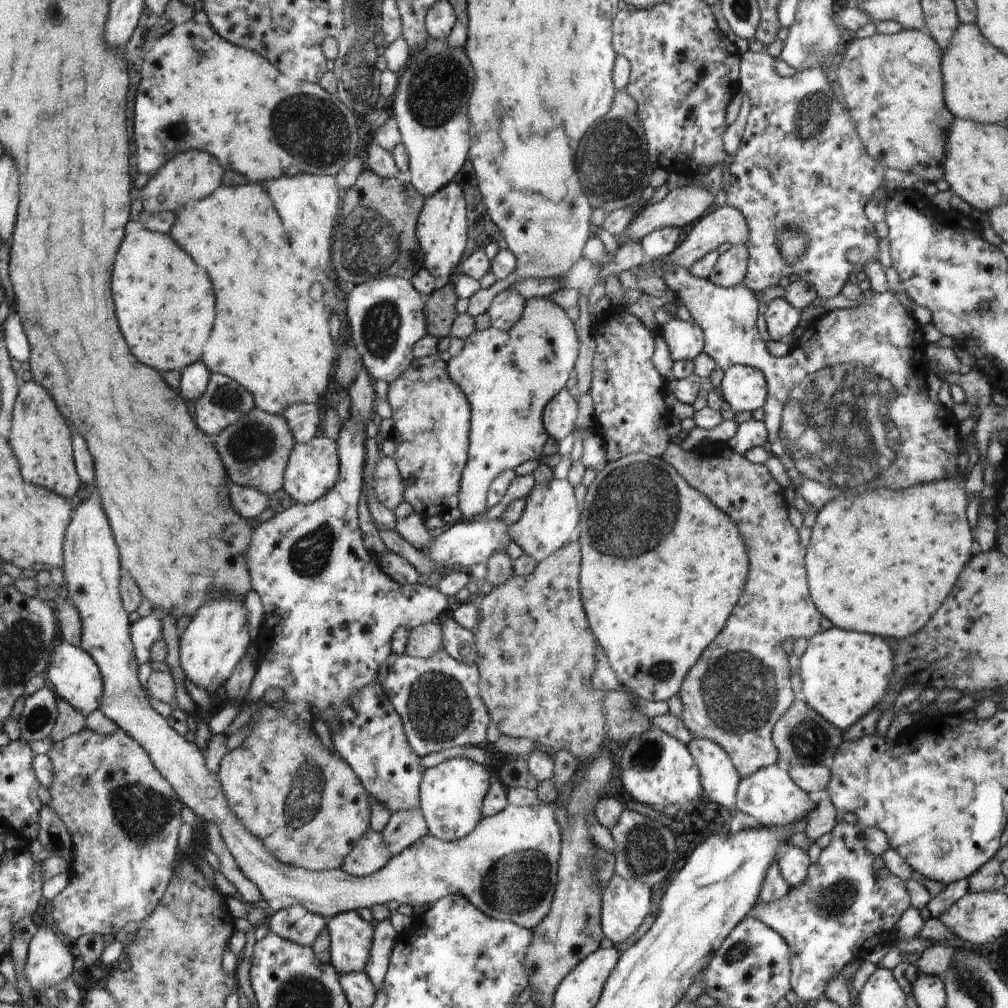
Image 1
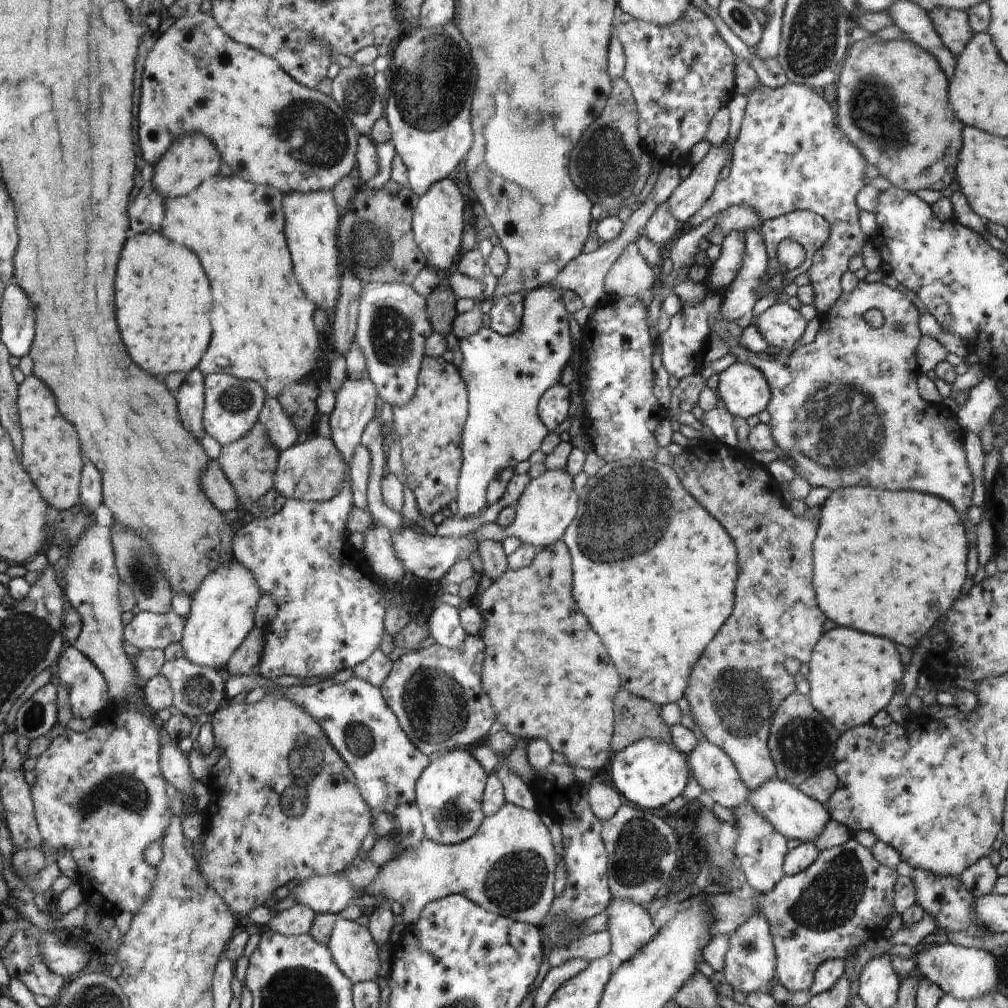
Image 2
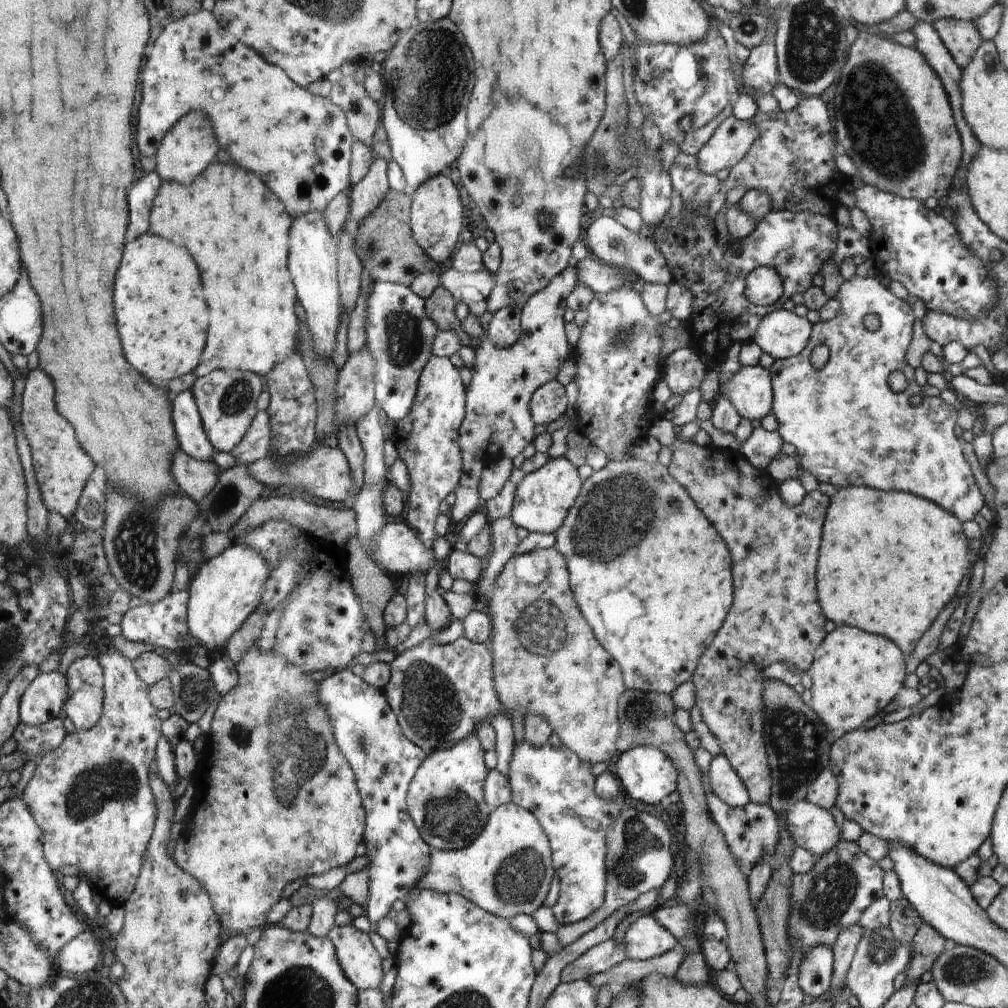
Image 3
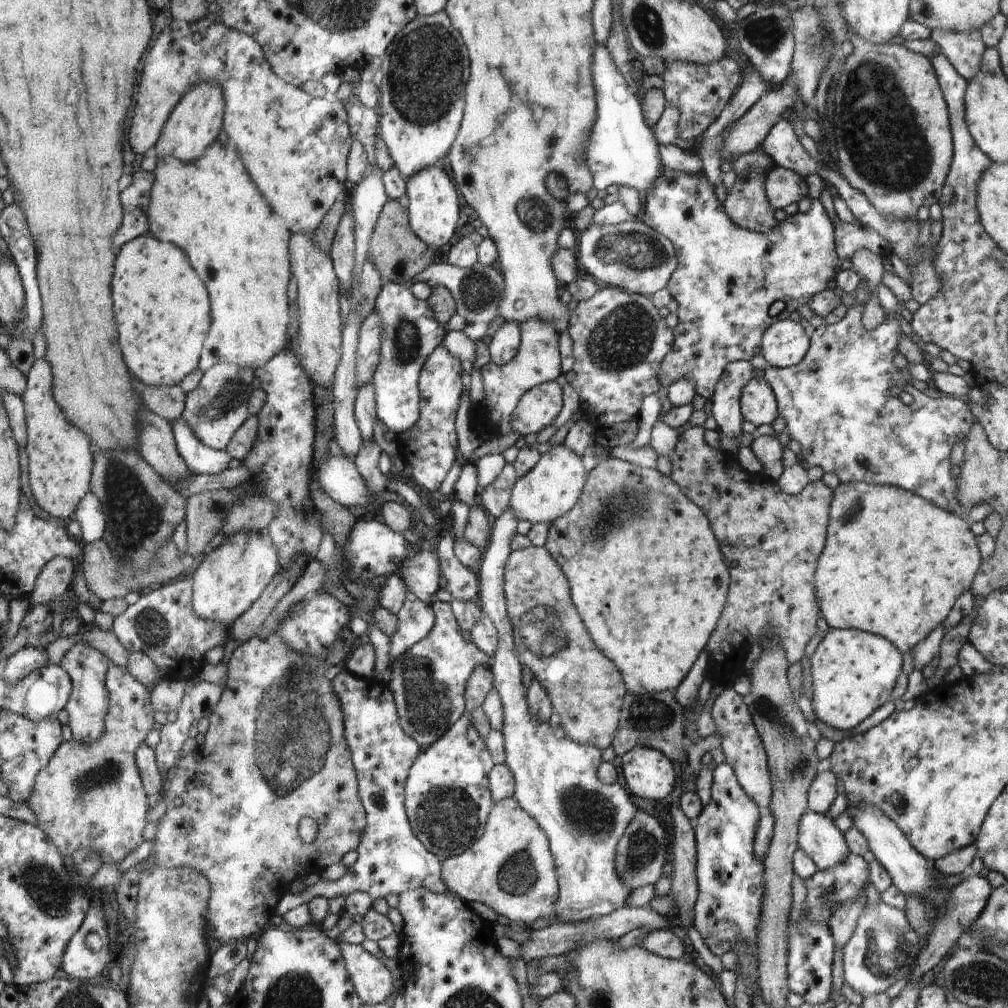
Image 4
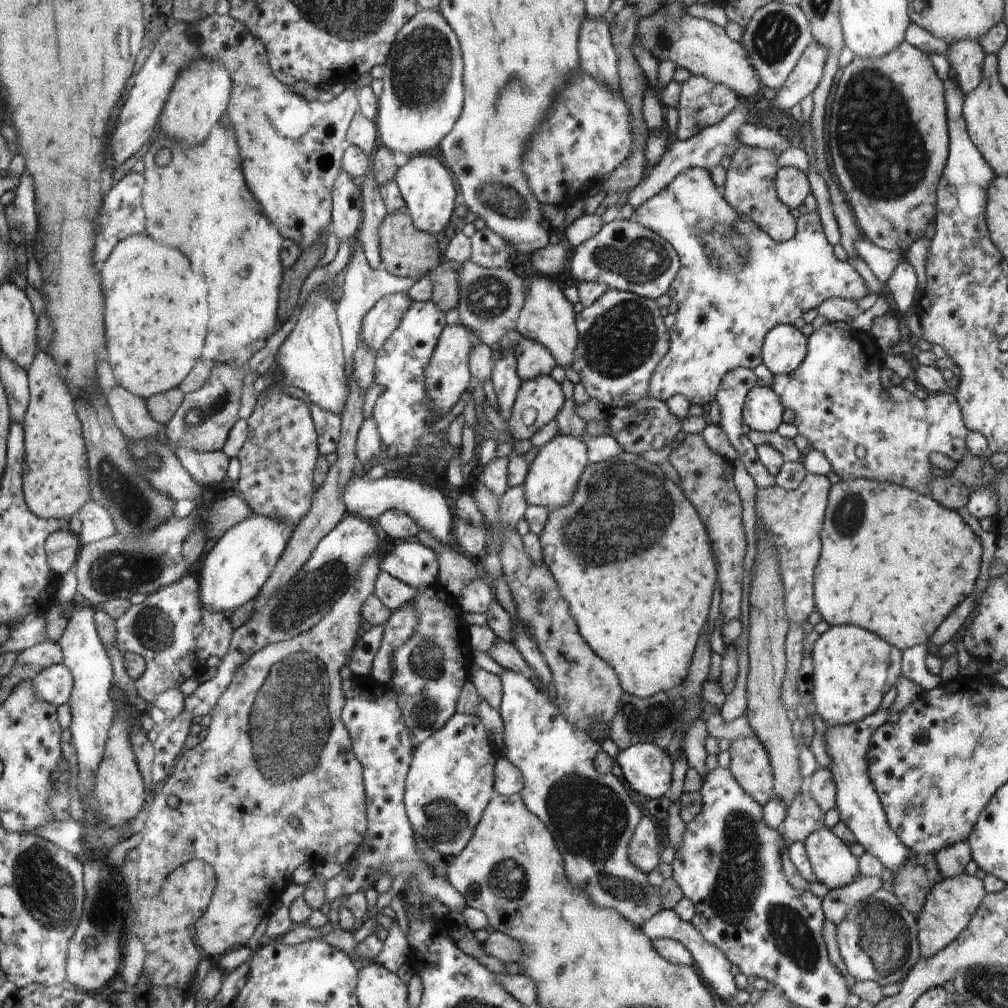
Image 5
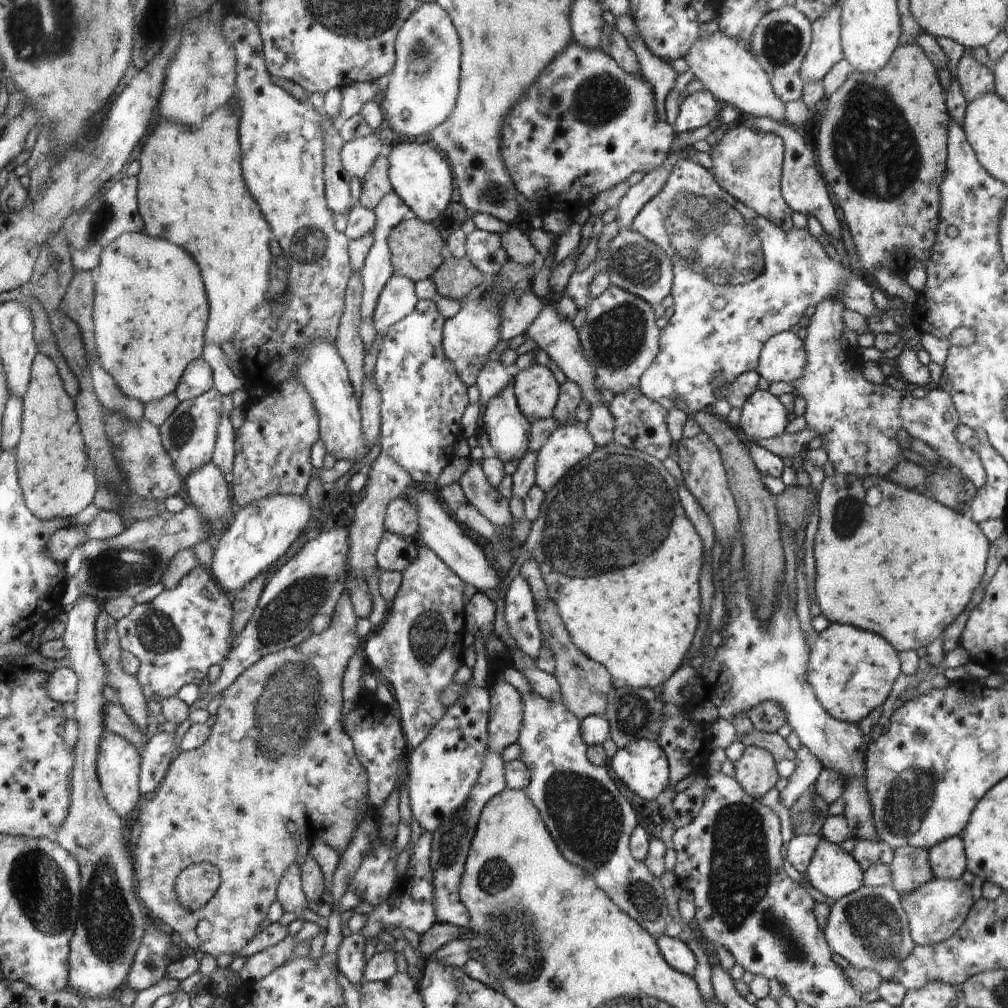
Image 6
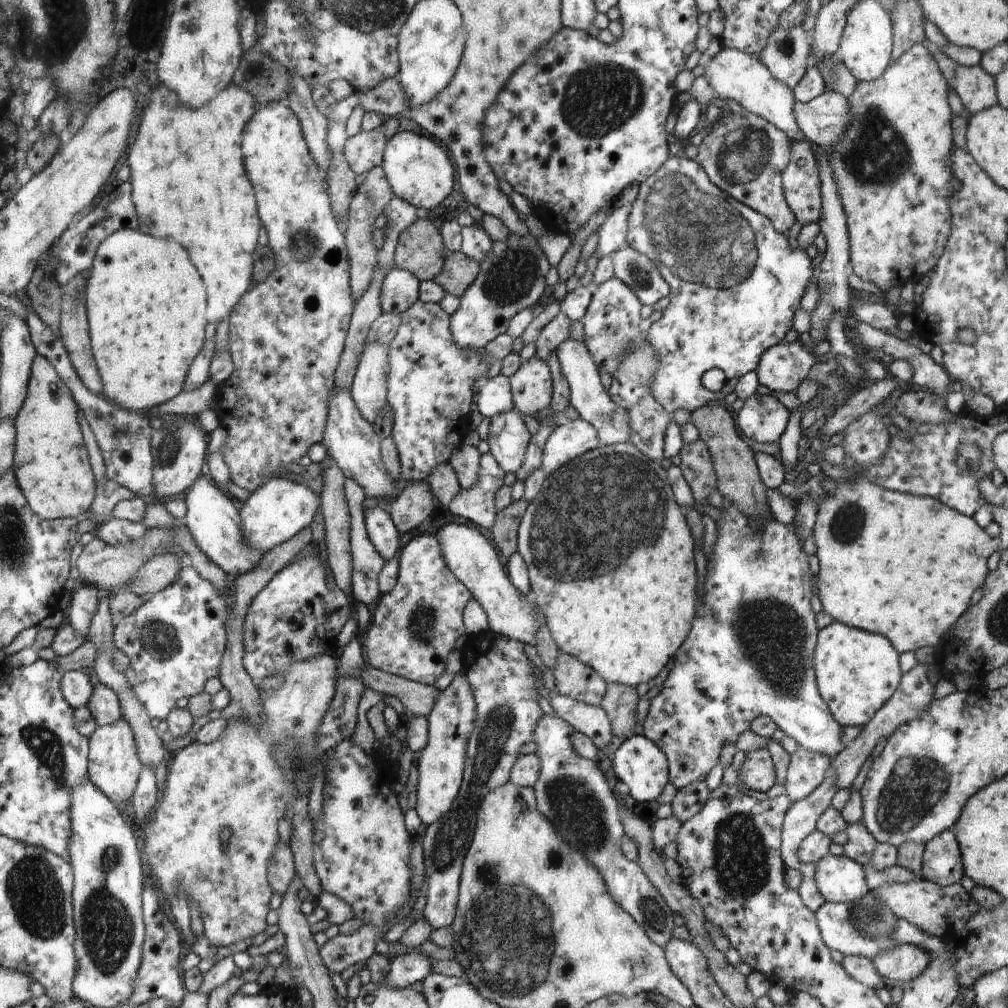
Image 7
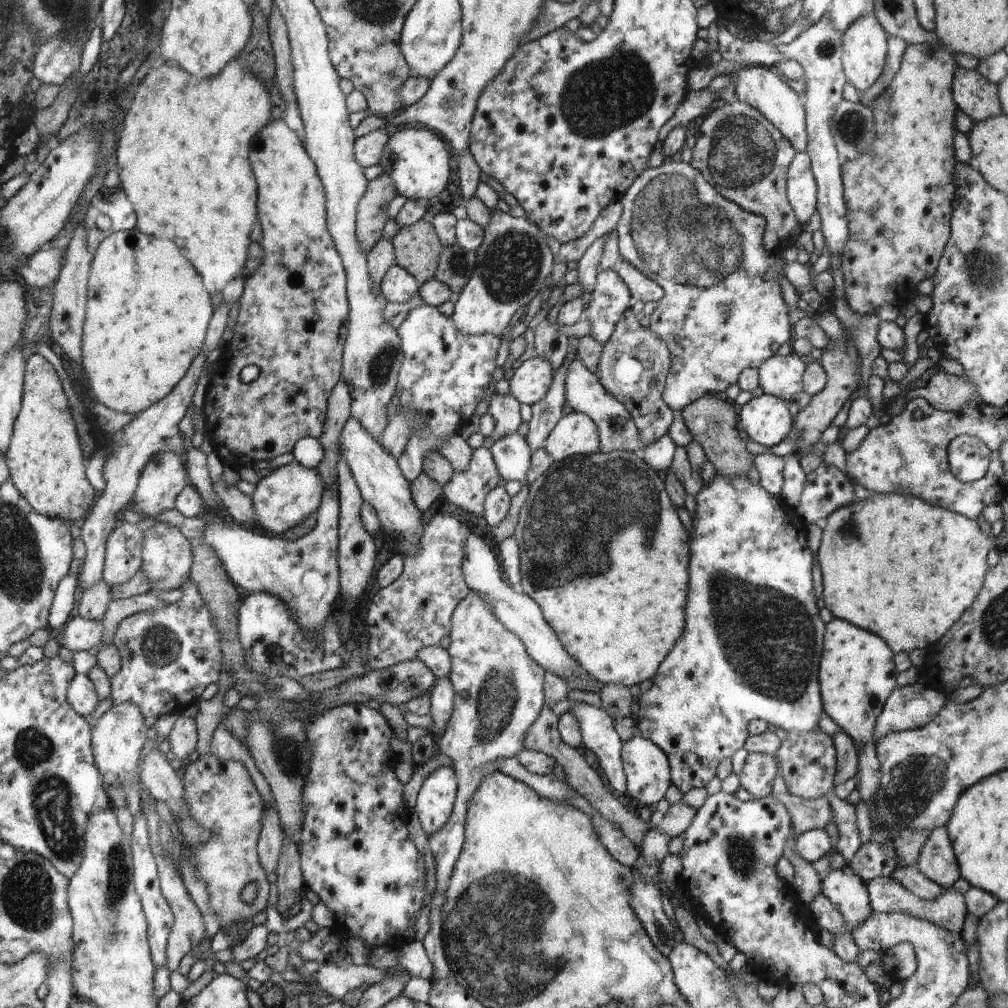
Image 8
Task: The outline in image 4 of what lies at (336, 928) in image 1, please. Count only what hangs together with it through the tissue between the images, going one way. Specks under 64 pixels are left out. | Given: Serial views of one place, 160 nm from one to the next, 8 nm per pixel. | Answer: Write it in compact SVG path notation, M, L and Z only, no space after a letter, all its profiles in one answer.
M340 941L347 971L355 981L355 989L365 1005L386 1003L392 996L392 976L390 970L374 956L370 956L362 945Z

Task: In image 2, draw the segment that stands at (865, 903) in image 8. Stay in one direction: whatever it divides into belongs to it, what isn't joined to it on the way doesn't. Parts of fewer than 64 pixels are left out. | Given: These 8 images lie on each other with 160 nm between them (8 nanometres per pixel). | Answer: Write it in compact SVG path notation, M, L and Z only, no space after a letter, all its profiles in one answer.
M774 778L764 783L760 788L749 791L747 802L750 803L761 815L764 815L772 826L786 838L800 840L802 843L812 843L816 836L824 830L830 816L824 810L820 801L814 800L802 792L800 788Z

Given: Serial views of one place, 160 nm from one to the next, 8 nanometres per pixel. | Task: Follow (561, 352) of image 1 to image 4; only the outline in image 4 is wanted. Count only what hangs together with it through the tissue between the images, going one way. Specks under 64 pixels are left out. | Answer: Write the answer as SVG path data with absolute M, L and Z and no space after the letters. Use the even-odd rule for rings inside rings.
M530 319L519 326L521 341L516 356L505 365L485 364L480 372L485 390L483 400L484 408L490 416L494 416L498 428L502 432L513 431L511 418L519 398L531 388L540 383L556 381L560 376L560 350L558 350L558 334L550 321ZM450 533L441 534L437 548L440 570L447 580L447 589L457 601L479 602L479 581L476 571L465 567L453 551L455 538Z

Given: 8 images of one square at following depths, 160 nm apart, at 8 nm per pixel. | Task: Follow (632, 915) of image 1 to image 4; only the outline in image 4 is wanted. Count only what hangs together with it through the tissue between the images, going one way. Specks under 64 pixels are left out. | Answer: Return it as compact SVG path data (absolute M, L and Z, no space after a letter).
M672 928L648 933L640 946L667 959L680 961L686 957L680 933Z

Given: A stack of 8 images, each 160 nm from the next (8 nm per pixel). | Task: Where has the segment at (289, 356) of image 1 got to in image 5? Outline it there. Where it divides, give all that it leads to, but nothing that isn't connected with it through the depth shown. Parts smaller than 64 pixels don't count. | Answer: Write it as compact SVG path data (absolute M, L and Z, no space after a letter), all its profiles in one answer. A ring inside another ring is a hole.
M220 124L220 128L212 128L212 136L208 136L204 144L190 146L186 152L184 144L176 142L168 148L170 164L166 166L156 164L156 153L161 148L158 145L155 142L144 156L146 184L142 192L142 208L146 212L146 234L188 252L188 256L192 256L192 264L196 264L196 272L204 272L204 276L212 280L212 328L208 328L208 348L203 348L204 360L201 361L209 366L214 363L230 364L233 352L262 340L276 326L283 236L266 218L262 206L254 200L244 182L240 152L232 130ZM196 194L206 198L206 206L196 204Z

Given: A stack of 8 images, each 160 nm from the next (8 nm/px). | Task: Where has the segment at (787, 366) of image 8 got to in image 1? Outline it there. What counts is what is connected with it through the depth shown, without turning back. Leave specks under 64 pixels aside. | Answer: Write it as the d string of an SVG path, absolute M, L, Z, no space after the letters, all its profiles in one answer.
M784 297L769 302L764 314L771 340L782 341L800 322L800 312Z

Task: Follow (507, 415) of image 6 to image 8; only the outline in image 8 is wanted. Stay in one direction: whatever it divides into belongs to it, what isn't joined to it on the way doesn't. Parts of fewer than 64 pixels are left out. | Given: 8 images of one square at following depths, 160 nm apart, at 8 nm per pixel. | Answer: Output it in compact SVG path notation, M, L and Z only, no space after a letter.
M519 431L497 440L490 449L495 455L497 468L504 480L526 483L527 470L531 465L531 450Z

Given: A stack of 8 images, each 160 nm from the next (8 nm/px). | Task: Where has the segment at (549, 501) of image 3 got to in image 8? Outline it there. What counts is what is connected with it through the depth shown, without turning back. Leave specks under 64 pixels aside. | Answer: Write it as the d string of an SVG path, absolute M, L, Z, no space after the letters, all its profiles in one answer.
M587 414L562 415L546 437L544 448L554 461L599 452L599 427Z

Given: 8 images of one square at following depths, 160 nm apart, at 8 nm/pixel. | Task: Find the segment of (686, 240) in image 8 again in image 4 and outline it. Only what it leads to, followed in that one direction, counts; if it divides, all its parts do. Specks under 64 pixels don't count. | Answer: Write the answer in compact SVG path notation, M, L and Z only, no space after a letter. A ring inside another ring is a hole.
M663 167L662 174L656 182L656 188L652 192L643 196L643 212L640 214L637 222L646 223L650 228L653 228L656 232L659 232L662 236L668 238L670 242L674 245L678 266L676 270L672 273L668 284L665 286L668 292L673 296L674 300L678 302L677 316L678 324L673 328L675 332L674 344L672 344L672 350L664 356L664 360L660 363L660 372L658 372L658 382L663 384L665 387L669 387L672 383L679 381L680 379L690 379L694 385L696 394L698 396L704 396L704 398L714 398L716 382L722 378L726 373L727 365L732 361L746 361L756 355L762 353L762 338L764 331L771 326L776 320L782 318L788 318L791 312L798 310L799 306L809 306L811 300L814 296L818 295L819 292L828 289L828 282L834 278L834 274L840 270L838 268L838 254L834 252L834 226L824 210L824 206L820 204L820 198L811 200L811 208L805 213L797 212L794 215L782 216L780 224L772 229L769 233L759 233L750 229L745 229L736 225L727 214L724 214L721 202L718 202L716 194L714 194L714 188L712 188L712 182L707 179L707 177L700 172L697 174L686 174L685 172L680 172L677 170L670 170ZM782 300L785 304L784 310L781 314L773 317L770 316L768 309L774 302Z

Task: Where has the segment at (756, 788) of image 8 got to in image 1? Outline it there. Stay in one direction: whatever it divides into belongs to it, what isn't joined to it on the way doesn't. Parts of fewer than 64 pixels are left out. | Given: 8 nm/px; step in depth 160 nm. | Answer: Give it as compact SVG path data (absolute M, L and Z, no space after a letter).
M712 441L698 443L692 450L681 450L678 445L672 443L667 451L664 452L662 458L674 467L674 470L689 484L692 488L704 493L718 508L724 510L731 518L732 522L736 523L740 536L744 541L745 551L747 552L747 559L749 562L749 571L745 580L745 585L738 599L738 602L732 609L732 614L727 618L724 628L720 634L708 645L708 648L702 652L702 656L698 658L696 664L690 668L686 678L683 680L682 690L679 692L683 704L683 714L680 716L686 728L692 732L694 737L701 739L708 739L721 746L726 754L730 757L732 764L736 767L737 773L741 778L750 776L761 768L766 768L771 765L778 764L778 751L775 744L772 742L771 732L776 721L784 714L785 710L790 708L792 700L794 700L794 690L790 686L790 666L788 666L788 656L782 650L782 642L798 637L798 633L806 633L807 636L815 635L822 632L820 630L820 611L812 602L810 593L810 583L806 579L806 548L798 542L798 534L796 528L792 526L790 518L788 518L788 508L786 508L786 500L784 500L784 490L780 488L780 484L774 480L768 468L764 464L752 463L744 455L737 453L730 448L726 442Z

